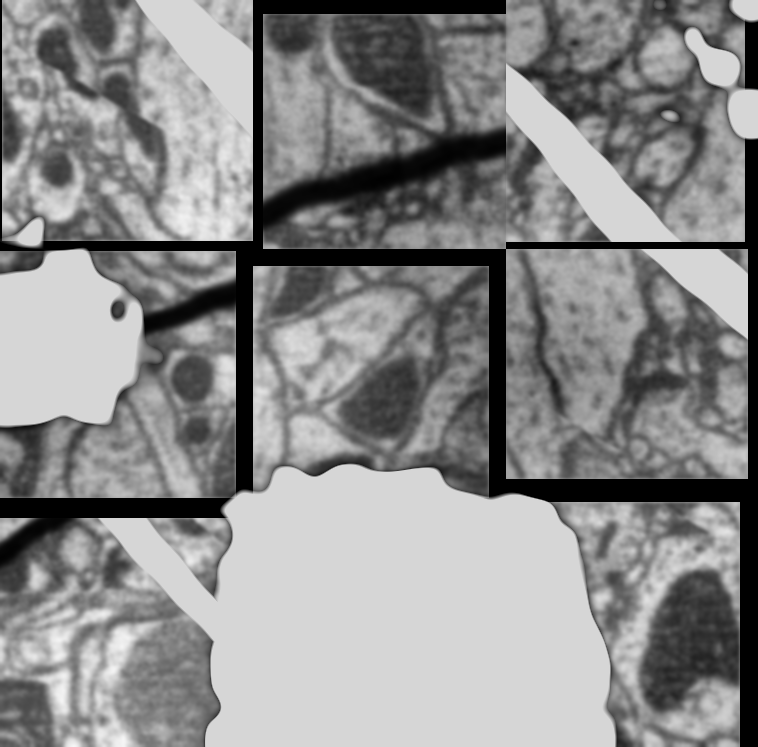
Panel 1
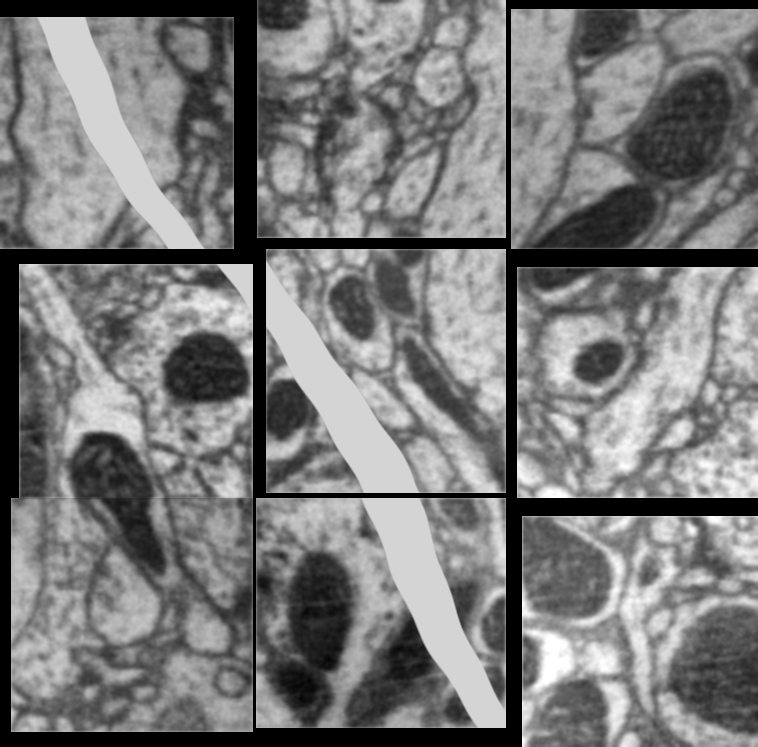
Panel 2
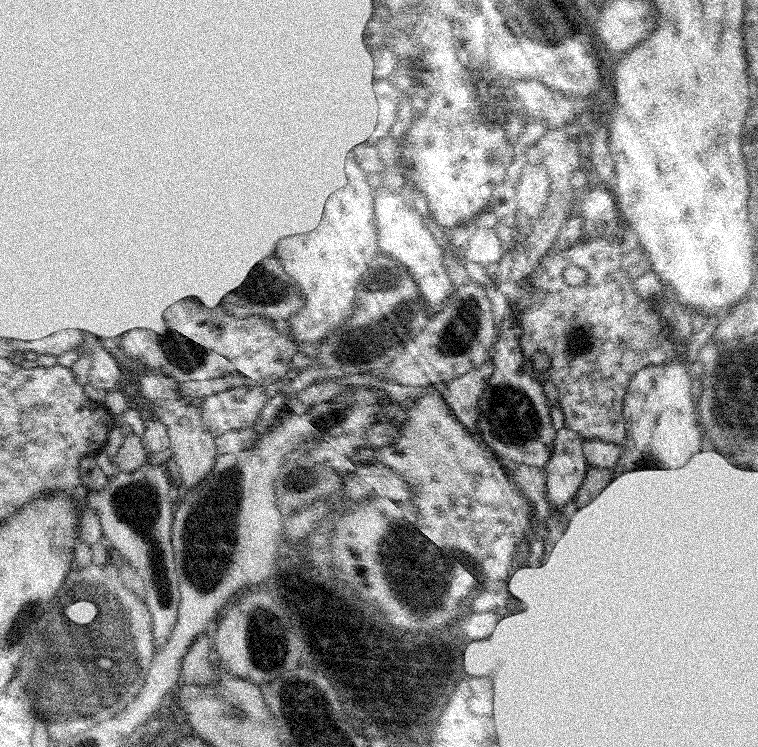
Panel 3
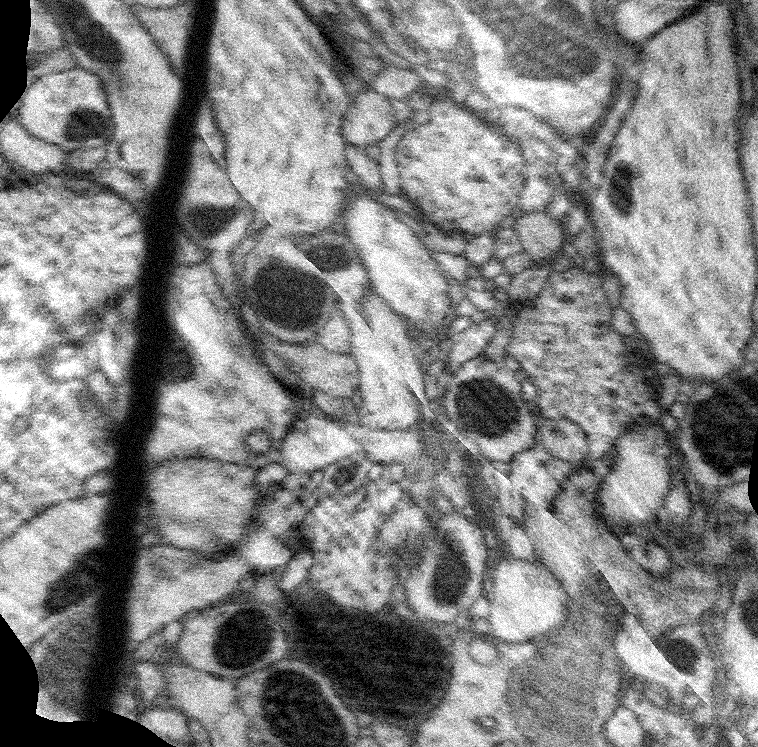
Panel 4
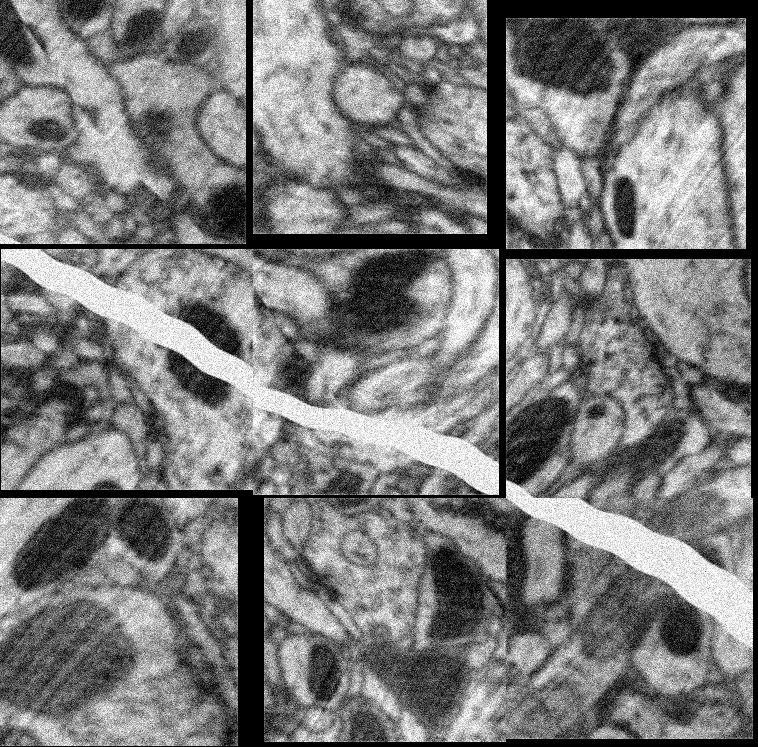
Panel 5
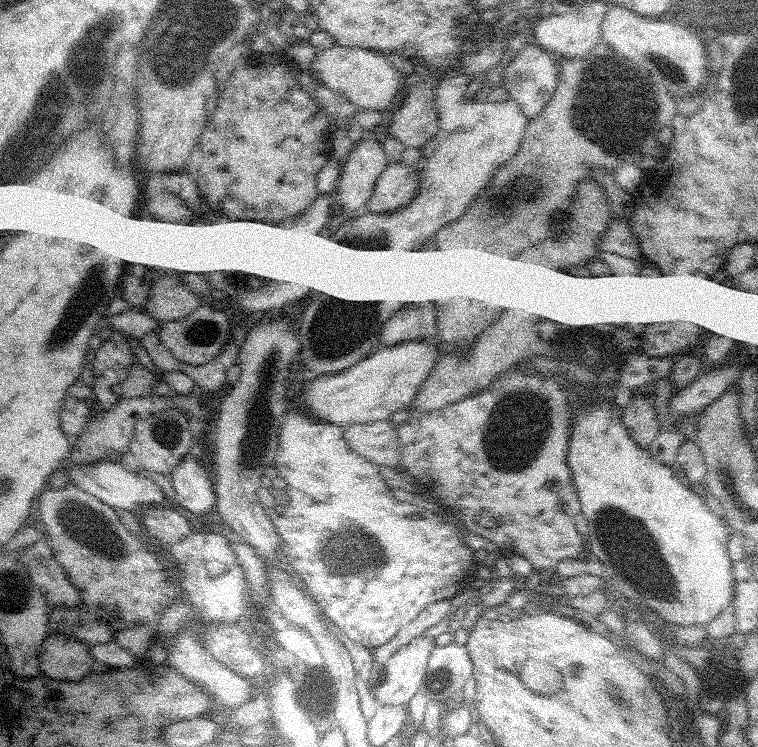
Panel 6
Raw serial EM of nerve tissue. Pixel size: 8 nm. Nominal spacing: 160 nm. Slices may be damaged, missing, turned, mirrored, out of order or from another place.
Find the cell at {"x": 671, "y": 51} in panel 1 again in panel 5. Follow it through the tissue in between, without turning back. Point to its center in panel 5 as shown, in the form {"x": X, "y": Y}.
{"x": 364, "y": 95}

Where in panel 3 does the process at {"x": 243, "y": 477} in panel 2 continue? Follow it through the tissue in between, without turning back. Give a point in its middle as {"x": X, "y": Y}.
{"x": 565, "y": 470}

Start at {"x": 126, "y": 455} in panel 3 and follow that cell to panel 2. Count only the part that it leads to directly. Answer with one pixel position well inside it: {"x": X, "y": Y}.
{"x": 666, "y": 529}

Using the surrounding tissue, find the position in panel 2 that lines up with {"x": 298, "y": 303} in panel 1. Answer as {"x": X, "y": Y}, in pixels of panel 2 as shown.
{"x": 592, "y": 47}

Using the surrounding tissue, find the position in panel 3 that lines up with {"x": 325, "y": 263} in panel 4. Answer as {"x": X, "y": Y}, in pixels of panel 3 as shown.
{"x": 377, "y": 290}

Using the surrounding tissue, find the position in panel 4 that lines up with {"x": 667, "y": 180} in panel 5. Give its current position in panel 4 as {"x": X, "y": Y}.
{"x": 683, "y": 179}

